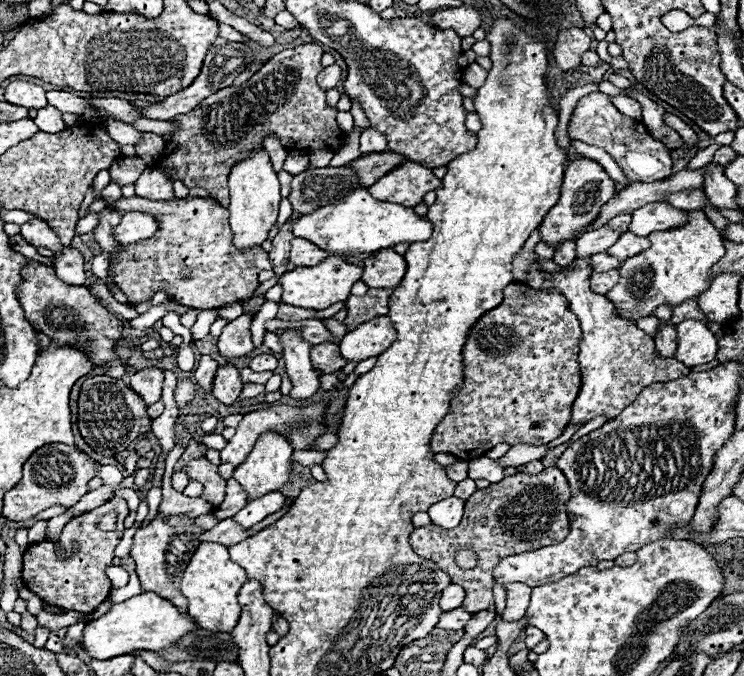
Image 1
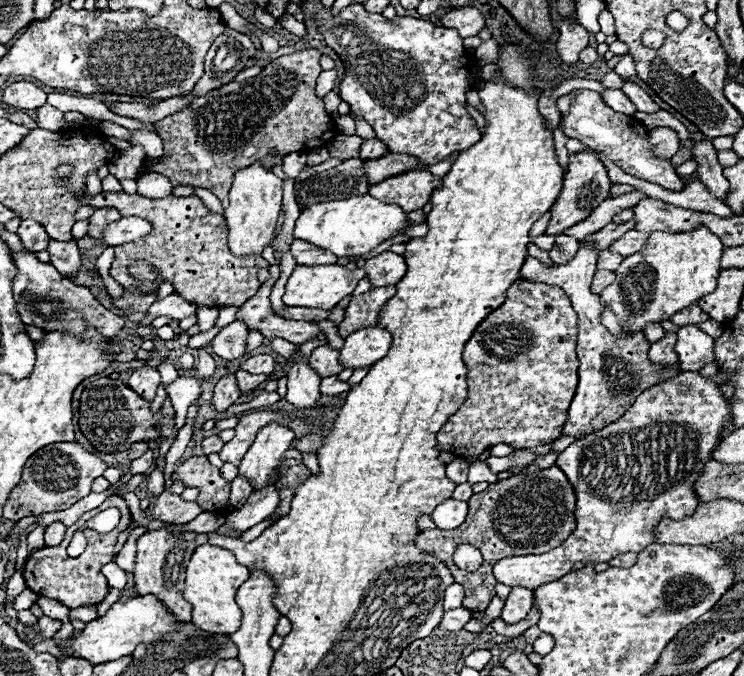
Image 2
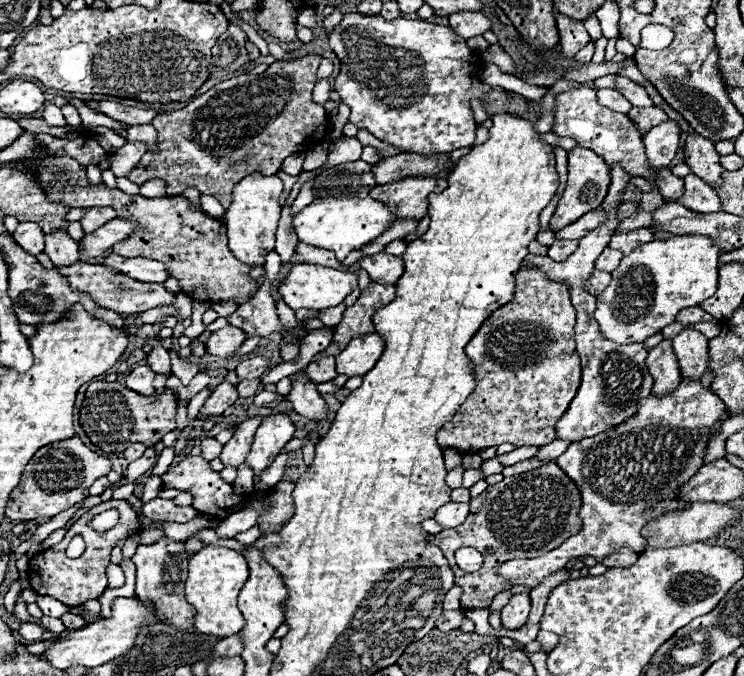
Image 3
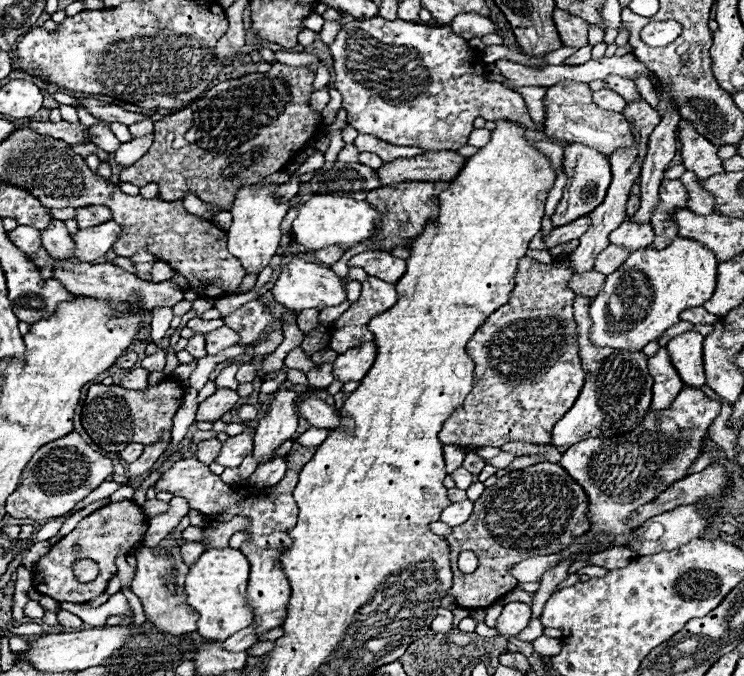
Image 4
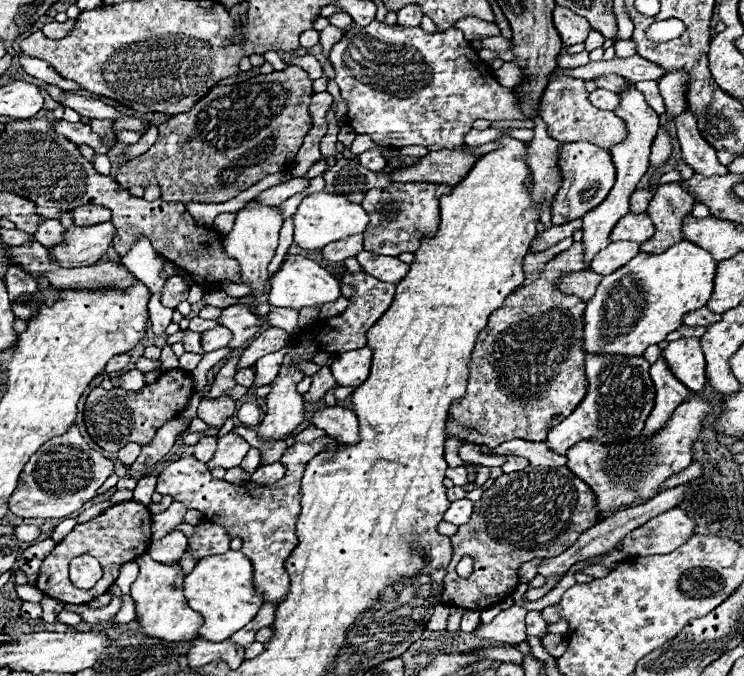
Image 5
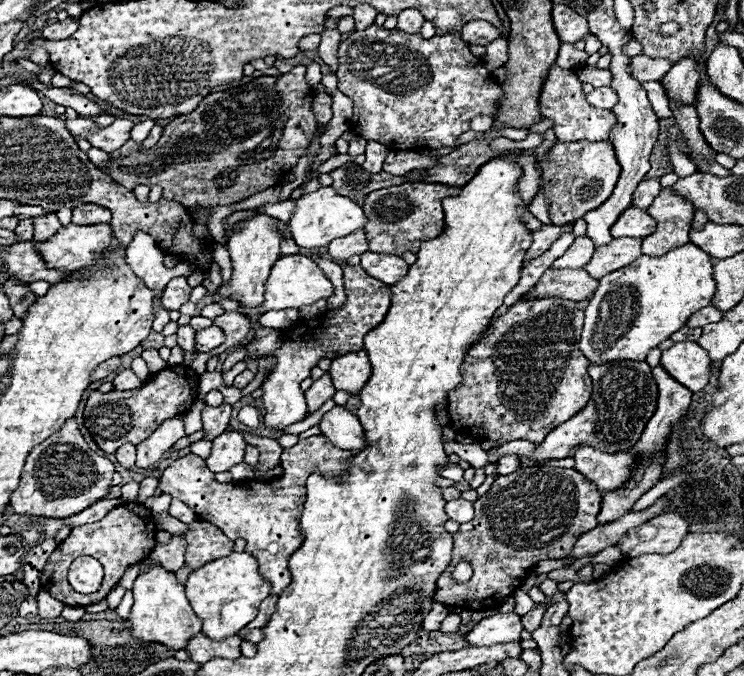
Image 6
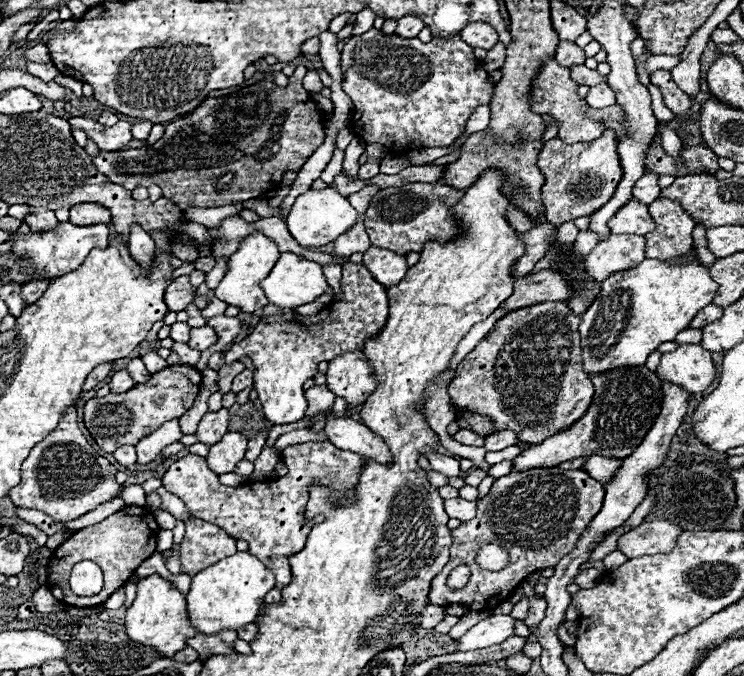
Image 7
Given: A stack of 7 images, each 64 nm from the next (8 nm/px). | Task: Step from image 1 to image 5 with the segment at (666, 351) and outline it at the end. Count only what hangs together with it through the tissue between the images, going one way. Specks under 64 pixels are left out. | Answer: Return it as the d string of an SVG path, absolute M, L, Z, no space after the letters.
M658 358L658 362L650 366L650 376L656 384L656 402L642 430L644 436L660 432L662 426L668 422L668 418L672 418L672 412L692 396L692 390L688 390L682 382L678 382L676 376L668 370L664 358Z

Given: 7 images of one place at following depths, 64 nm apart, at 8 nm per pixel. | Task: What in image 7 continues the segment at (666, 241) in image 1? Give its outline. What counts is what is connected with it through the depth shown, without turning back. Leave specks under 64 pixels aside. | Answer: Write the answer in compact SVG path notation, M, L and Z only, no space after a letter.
M694 256L692 262L690 262L690 260L684 260L684 258L678 260L678 262L660 262L660 260L646 258L640 266L632 268L632 270L624 270L624 272L616 272L616 274L608 276L608 278L602 282L602 292L598 294L598 298L592 302L592 306L590 306L590 308L586 310L586 314L582 316L582 324L580 324L580 338L582 338L582 342L580 342L580 348L582 348L582 370L584 370L588 376L592 376L592 374L602 374L602 372L616 370L616 368L622 368L622 366L644 366L644 364L646 364L646 358L648 358L654 350L658 350L660 344L674 340L676 334L680 334L680 330L686 330L686 328L690 326L690 322L692 322L692 318L698 314L698 310L704 308L704 306L708 306L708 304L712 302L716 290L718 290L718 284L708 276L708 270L700 266L700 262L698 262L696 256Z

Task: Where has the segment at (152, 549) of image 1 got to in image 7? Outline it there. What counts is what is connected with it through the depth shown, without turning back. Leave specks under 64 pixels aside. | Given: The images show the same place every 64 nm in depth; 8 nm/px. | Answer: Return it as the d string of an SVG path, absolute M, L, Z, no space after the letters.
M158 574L146 576L138 582L138 594L126 612L126 634L144 646L154 648L160 658L174 658L176 652L186 648L186 640L198 630L192 626L186 610L184 596L170 588L170 582Z

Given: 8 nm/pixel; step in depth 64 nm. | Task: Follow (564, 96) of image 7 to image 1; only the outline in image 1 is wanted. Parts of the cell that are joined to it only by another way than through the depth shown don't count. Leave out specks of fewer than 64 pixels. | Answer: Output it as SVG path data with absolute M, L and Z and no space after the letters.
M592 92L578 100L568 124L568 136L572 140L604 148L632 182L660 182L674 174L670 152L662 146L662 142L654 140L640 120L636 122L620 114L602 92Z

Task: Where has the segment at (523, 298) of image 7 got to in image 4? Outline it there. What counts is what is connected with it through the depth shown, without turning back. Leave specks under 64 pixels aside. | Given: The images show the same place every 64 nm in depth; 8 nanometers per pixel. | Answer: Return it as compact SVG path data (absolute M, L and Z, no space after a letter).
M590 270L590 272L582 272L582 274L574 274L570 280L568 280L568 288L576 294L582 294L582 296L588 296L588 298L594 298L600 290L600 286L604 284L604 274L596 272L596 270Z

